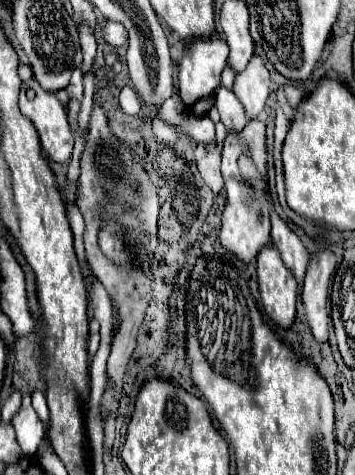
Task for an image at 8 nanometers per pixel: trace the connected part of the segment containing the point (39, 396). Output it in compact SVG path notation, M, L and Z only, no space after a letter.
M33 391L31 397L33 397L33 409L37 411L39 419L47 425L47 421L49 421L49 409L47 409L47 403L45 403L45 393L43 391Z

